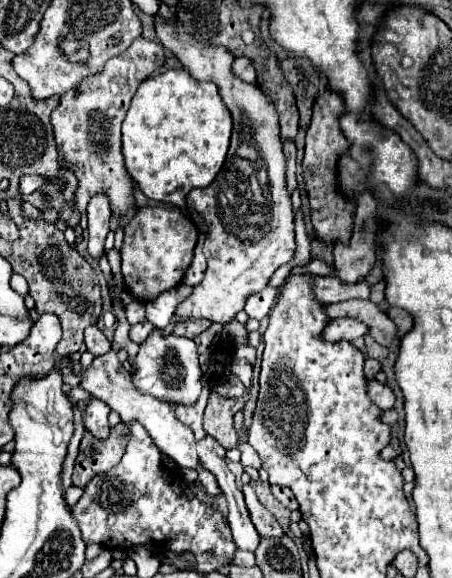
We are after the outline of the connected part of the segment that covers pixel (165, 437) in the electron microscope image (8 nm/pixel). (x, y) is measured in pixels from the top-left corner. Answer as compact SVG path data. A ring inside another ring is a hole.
M111 349L109 353L105 353L101 357L95 357L93 365L89 369L81 371L81 387L85 387L93 397L105 401L113 411L117 411L121 415L121 421L123 423L139 421L149 431L149 435L155 441L155 445L163 453L167 453L179 467L195 467L199 471L199 481L205 485L205 491L209 495L221 493L215 477L211 473L199 469L199 461L197 461L197 453L195 453L195 437L193 437L193 431L175 417L175 411L165 401L153 399L151 395L143 395L143 393L139 393L133 387L133 381L131 381L129 371L119 361L119 351Z

